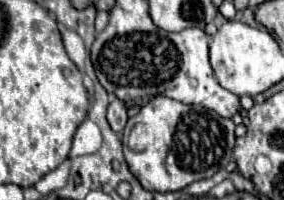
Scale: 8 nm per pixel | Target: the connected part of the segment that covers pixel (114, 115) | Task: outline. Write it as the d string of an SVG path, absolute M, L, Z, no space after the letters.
M119 98L111 100L111 104L107 106L107 120L109 120L109 126L117 134L121 134L125 124L127 124L127 106L125 106L125 102L121 102Z

